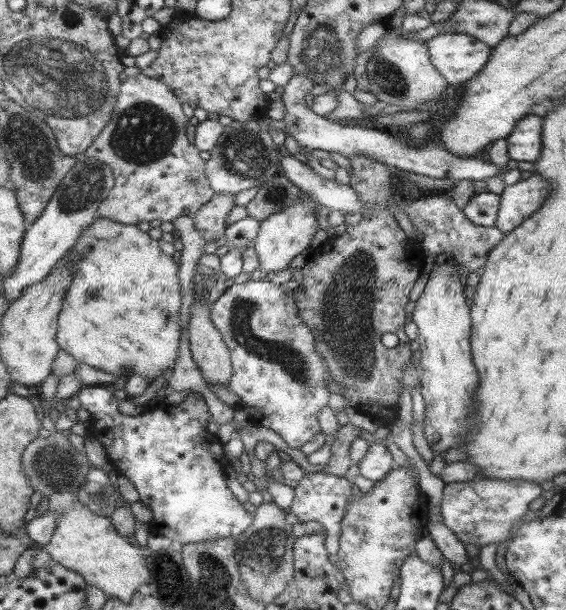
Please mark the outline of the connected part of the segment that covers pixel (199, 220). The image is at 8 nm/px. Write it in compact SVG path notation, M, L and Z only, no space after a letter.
M214 194L193 217L194 227L206 242L223 238L226 228L224 221L234 206L233 196Z

